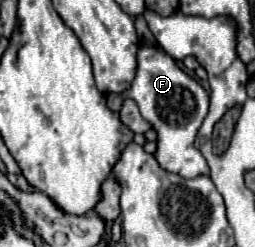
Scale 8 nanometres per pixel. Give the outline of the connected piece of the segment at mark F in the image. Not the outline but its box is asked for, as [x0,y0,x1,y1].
[106,44,210,178]

